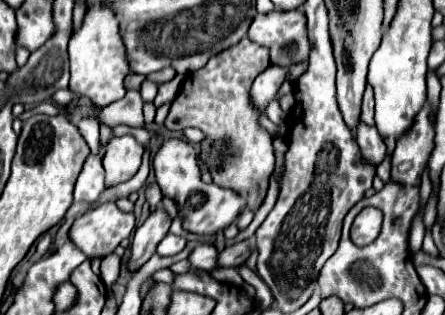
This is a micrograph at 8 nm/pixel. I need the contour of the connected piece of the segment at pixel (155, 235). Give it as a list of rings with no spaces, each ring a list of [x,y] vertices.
[[[158,208],[148,216],[148,220],[134,232],[134,240],[130,246],[130,260],[128,260],[128,272],[138,272],[156,252],[156,246],[162,242],[162,238],[170,230],[170,218],[168,214]]]

